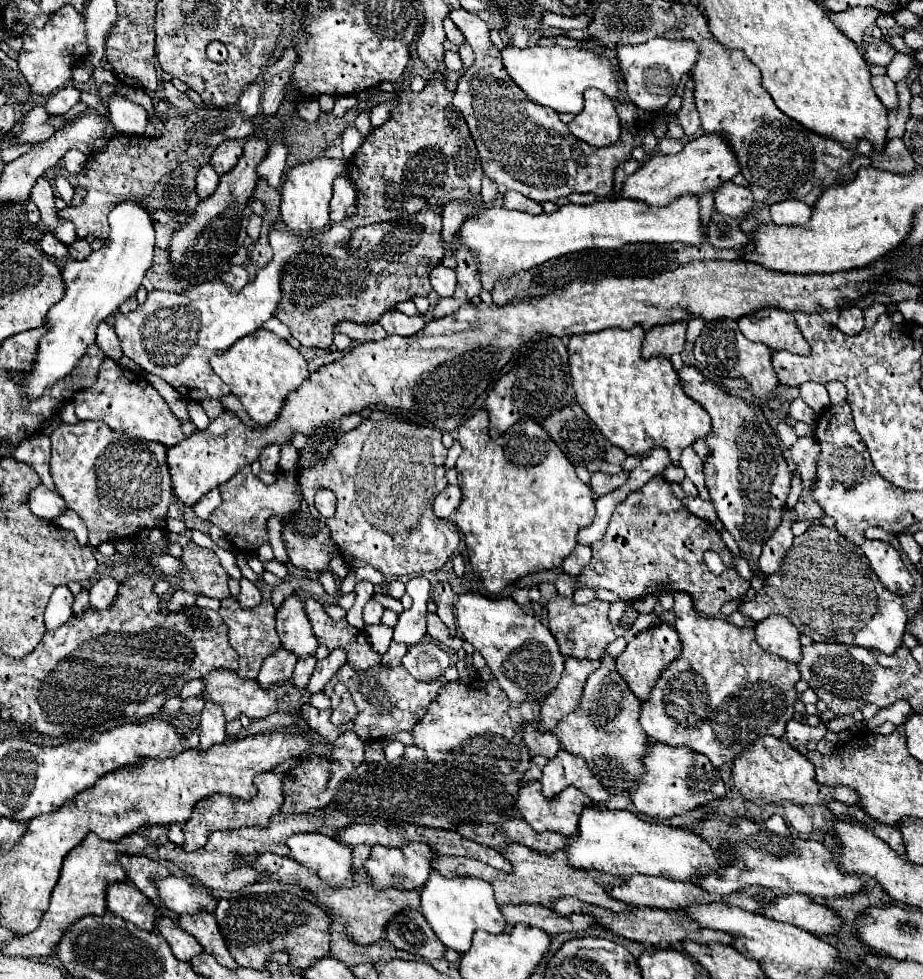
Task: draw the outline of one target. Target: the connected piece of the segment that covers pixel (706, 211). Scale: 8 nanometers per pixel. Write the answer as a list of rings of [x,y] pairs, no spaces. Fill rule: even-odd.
[[[705,192],[700,198],[701,210],[700,216],[701,220],[707,224],[711,219],[713,212],[715,211],[714,208],[714,197],[711,193]]]

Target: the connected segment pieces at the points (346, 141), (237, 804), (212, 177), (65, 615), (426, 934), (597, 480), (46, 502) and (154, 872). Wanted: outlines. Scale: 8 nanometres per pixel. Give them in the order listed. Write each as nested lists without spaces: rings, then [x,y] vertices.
[[[347,126],[345,132],[341,134],[341,138],[343,138],[343,156],[351,158],[357,152],[357,148],[361,146],[363,136],[359,134],[359,130],[355,126]]]
[[[261,772],[253,778],[257,794],[251,800],[233,800],[223,794],[213,794],[213,796],[207,796],[205,800],[199,800],[199,804],[193,810],[191,820],[183,826],[183,832],[185,832],[183,848],[187,852],[191,852],[191,850],[205,846],[205,842],[208,840],[207,834],[213,830],[231,830],[231,828],[243,828],[243,826],[255,826],[255,824],[267,826],[269,818],[279,814],[279,810],[283,806],[283,780],[285,780],[285,774]]]
[[[205,164],[201,170],[199,170],[199,174],[197,174],[197,194],[201,196],[201,198],[209,198],[213,192],[215,192],[215,188],[217,188],[217,184],[219,184],[219,176],[217,176],[217,172],[211,168],[211,164]]]
[[[59,586],[51,594],[49,604],[47,604],[47,610],[45,610],[45,626],[47,626],[47,630],[59,628],[63,622],[69,620],[69,616],[73,614],[71,604],[73,604],[71,590],[67,586]]]
[[[405,908],[391,916],[385,926],[385,934],[395,948],[419,954],[425,960],[443,958],[447,950],[435,932],[431,932],[431,926],[423,920],[423,914],[415,908]]]
[[[593,472],[593,474],[591,474],[589,486],[591,486],[591,490],[595,492],[595,496],[603,496],[603,494],[613,492],[615,488],[619,488],[619,484],[623,484],[623,480],[627,480],[629,473],[621,472],[621,474],[614,475],[621,476],[611,476],[611,474],[605,474],[605,472]]]
[[[37,486],[35,490],[29,492],[29,500],[27,500],[29,510],[43,520],[53,520],[57,518],[63,510],[65,510],[65,502],[57,492],[47,490],[45,486]]]
[[[121,854],[119,856],[119,862],[121,866],[125,868],[129,880],[153,902],[157,902],[157,888],[151,884],[151,878],[153,876],[169,876],[169,870],[151,860],[151,858],[145,858],[143,854]]]

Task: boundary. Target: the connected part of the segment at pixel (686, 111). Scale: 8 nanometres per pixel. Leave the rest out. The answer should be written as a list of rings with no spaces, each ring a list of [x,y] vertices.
[[[689,80],[683,92],[683,106],[675,116],[679,120],[679,124],[683,126],[687,136],[695,136],[695,132],[701,130],[701,122],[699,122],[699,112],[695,108],[695,100],[693,100],[693,82]]]

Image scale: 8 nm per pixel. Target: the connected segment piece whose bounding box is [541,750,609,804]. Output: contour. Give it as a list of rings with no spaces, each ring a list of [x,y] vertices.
[[[561,750],[555,758],[551,758],[543,766],[541,784],[543,784],[543,796],[547,798],[553,798],[567,786],[577,786],[597,804],[605,804],[609,800],[607,788],[597,780],[597,776],[593,776],[587,762],[579,756],[571,756],[565,750]]]

